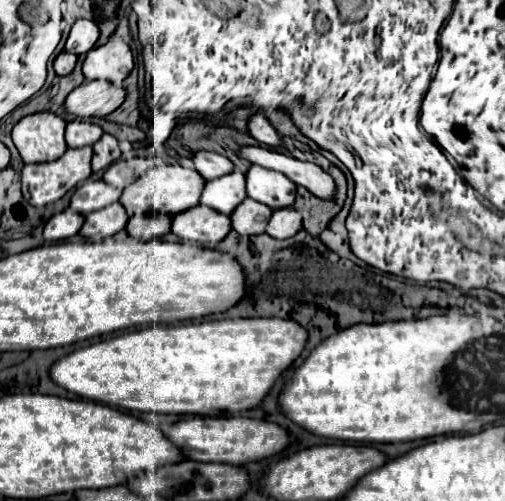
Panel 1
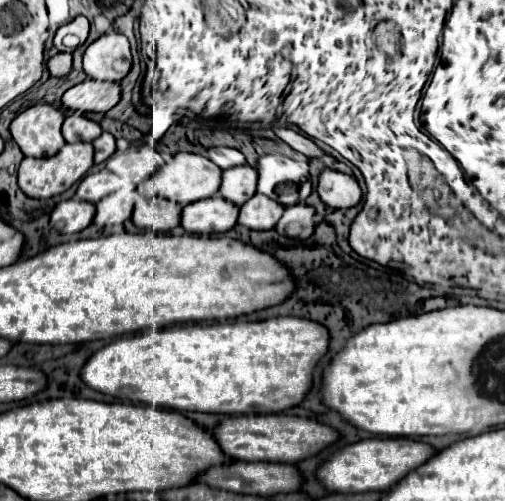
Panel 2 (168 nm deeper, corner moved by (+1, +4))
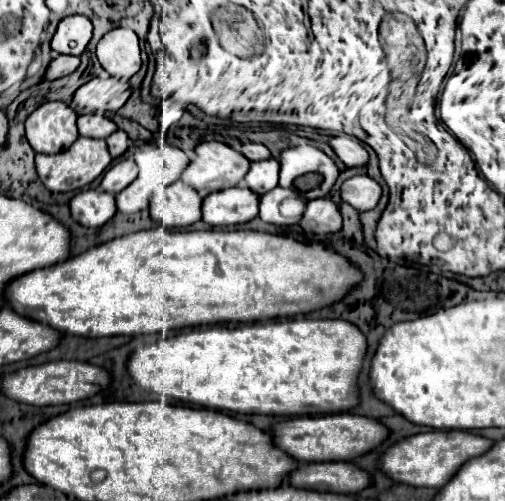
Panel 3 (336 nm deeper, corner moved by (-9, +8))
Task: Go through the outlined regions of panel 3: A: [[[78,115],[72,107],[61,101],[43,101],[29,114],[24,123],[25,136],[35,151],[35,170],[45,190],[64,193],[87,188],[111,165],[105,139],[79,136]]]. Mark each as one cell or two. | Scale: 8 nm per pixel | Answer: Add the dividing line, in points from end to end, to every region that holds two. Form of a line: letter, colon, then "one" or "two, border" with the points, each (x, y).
A: two, border (79, 136), (66, 149), (56, 153), (35, 153)

